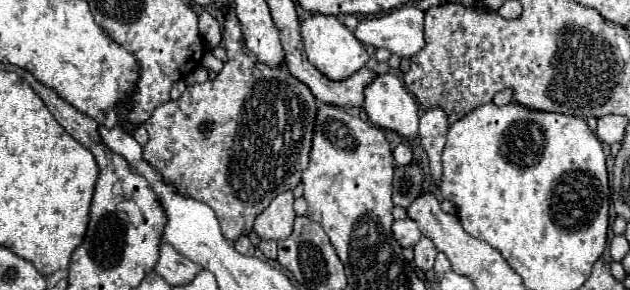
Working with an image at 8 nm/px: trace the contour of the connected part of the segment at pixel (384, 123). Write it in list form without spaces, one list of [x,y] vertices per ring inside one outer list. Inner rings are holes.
[[[391,72],[377,74],[373,82],[365,86],[363,110],[369,116],[369,120],[379,128],[399,132],[407,138],[417,136],[417,102],[401,84],[401,80]]]

